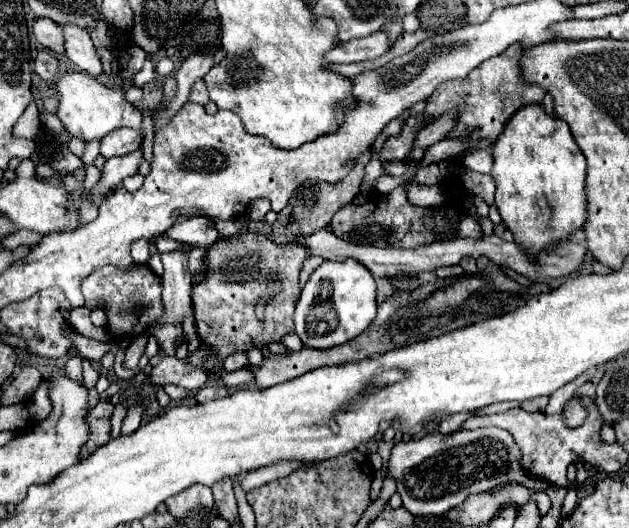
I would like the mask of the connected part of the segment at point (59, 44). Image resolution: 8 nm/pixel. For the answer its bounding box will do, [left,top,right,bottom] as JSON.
[33,18,65,54]

